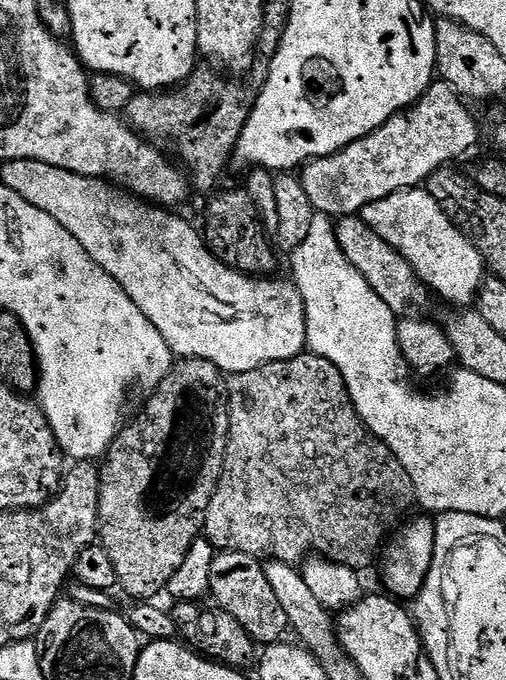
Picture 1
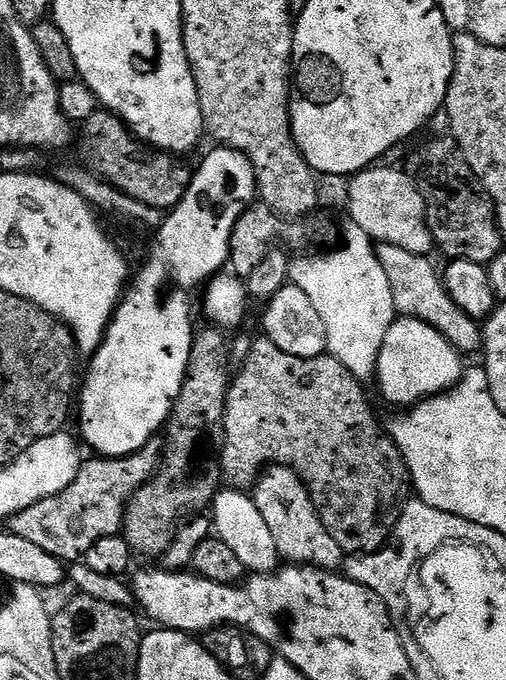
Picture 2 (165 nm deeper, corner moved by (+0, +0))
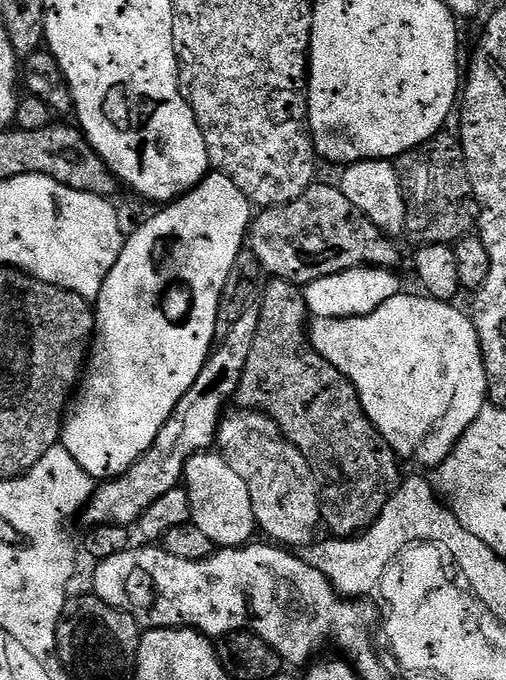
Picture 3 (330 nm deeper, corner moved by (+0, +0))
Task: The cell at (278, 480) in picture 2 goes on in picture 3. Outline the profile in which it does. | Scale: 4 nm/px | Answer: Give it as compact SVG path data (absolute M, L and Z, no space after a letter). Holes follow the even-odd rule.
M239 406L225 413L216 444L225 462L246 482L246 490L250 490L250 506L254 506L257 529L285 549L307 549L317 539L316 527L319 529L322 524L320 494L312 468L306 458L302 458L298 446L285 438L267 414Z

